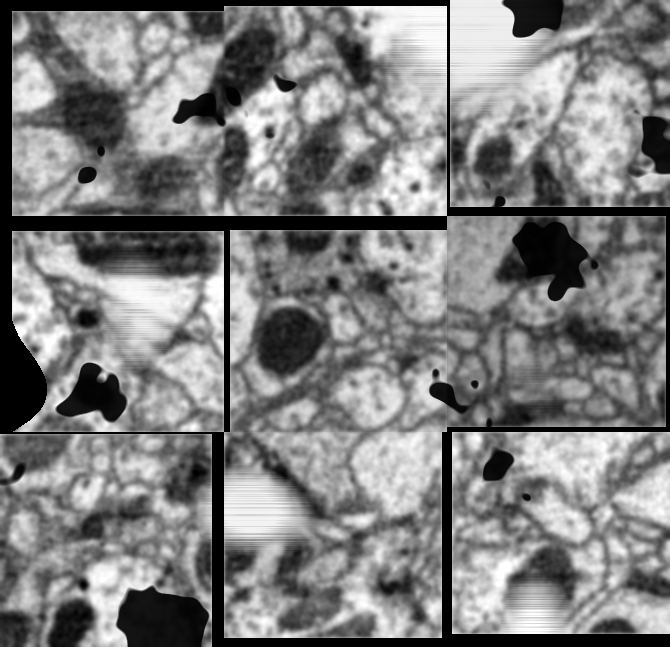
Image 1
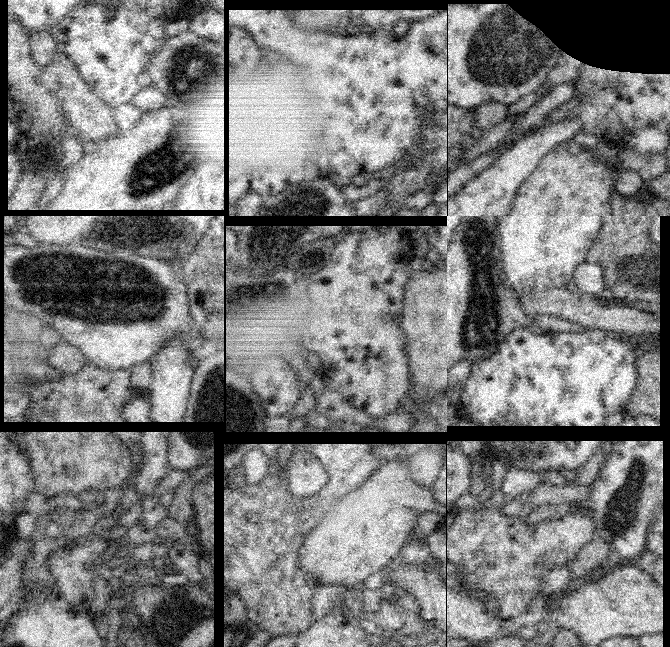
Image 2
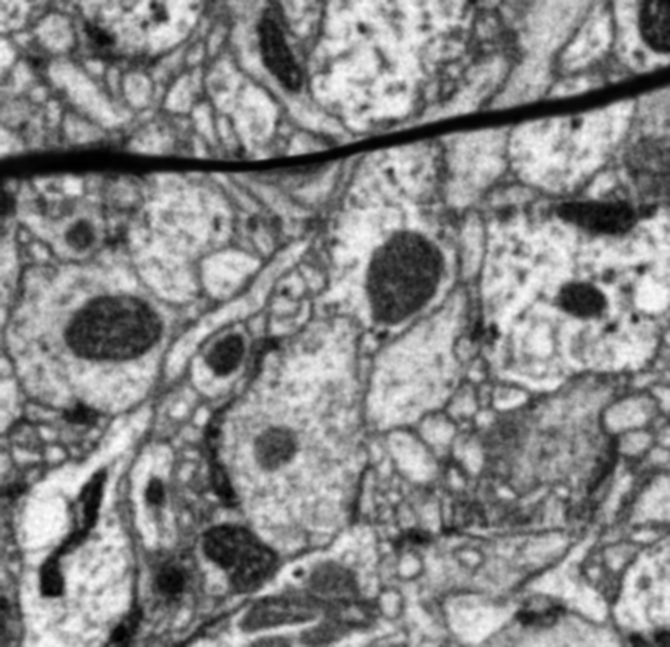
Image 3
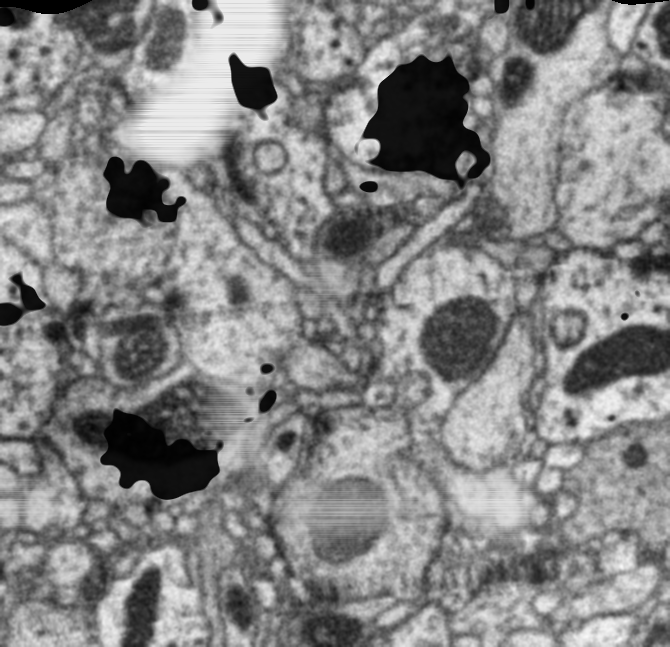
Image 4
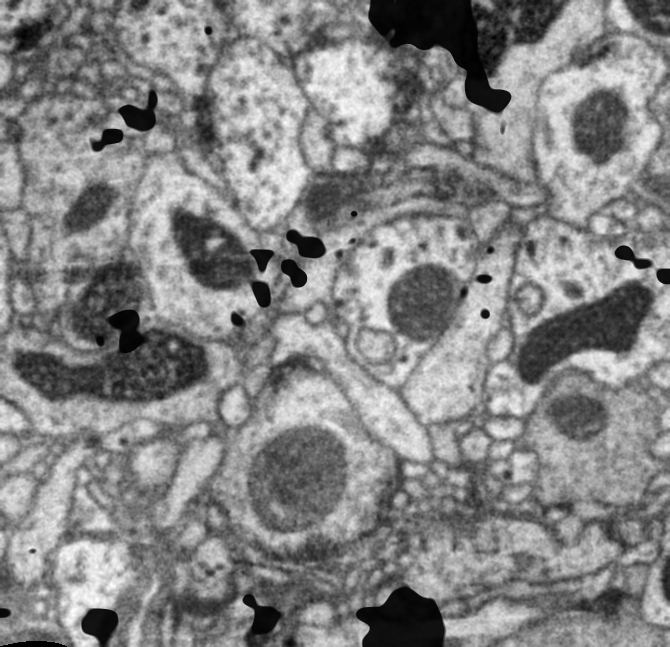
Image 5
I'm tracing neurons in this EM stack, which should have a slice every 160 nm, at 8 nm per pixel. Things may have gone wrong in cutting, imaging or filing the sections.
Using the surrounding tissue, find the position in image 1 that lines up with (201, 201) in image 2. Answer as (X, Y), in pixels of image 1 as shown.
(242, 138)

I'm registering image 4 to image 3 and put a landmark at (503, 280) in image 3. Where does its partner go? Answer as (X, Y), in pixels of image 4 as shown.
(557, 341)

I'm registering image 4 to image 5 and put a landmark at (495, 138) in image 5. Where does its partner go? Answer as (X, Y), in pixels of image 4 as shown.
(528, 167)

